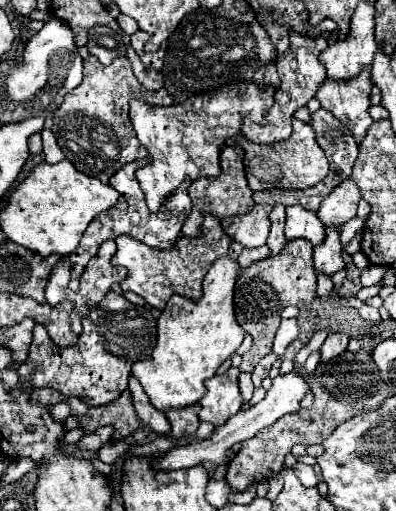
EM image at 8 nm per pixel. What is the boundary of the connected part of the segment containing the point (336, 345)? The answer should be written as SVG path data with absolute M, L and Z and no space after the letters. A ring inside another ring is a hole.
M329 333L329 337L321 347L321 359L333 359L341 355L341 351L347 349L347 341L349 341L349 335L345 333Z

